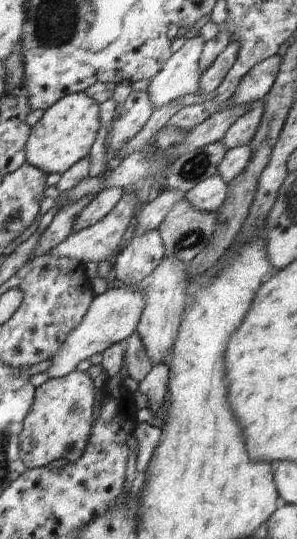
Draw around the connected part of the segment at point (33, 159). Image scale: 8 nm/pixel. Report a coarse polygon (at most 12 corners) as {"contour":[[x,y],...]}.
{"contour":[[84,92],[53,104],[26,143],[27,163],[64,174],[90,154],[100,105]]}

